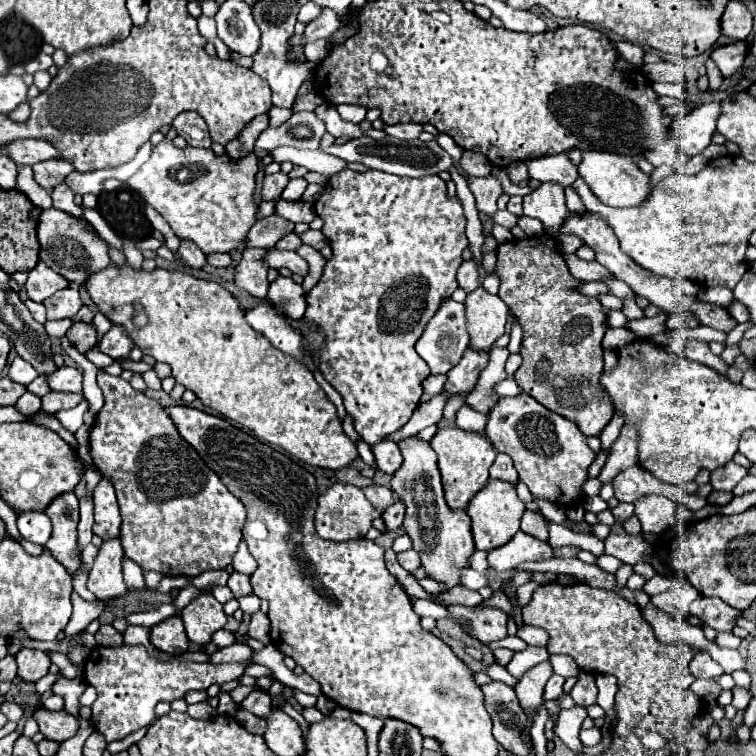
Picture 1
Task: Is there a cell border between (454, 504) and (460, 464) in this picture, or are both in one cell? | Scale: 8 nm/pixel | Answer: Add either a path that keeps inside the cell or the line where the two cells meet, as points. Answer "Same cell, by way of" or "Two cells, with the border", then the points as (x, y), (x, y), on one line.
Same cell, by way of (459, 504)

